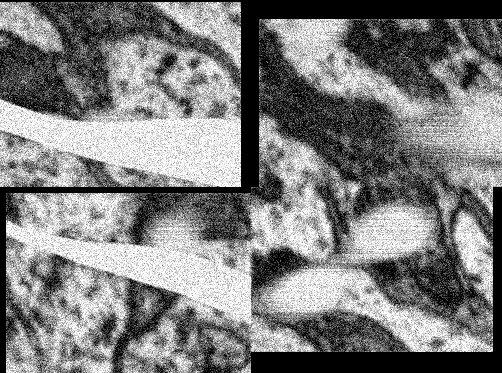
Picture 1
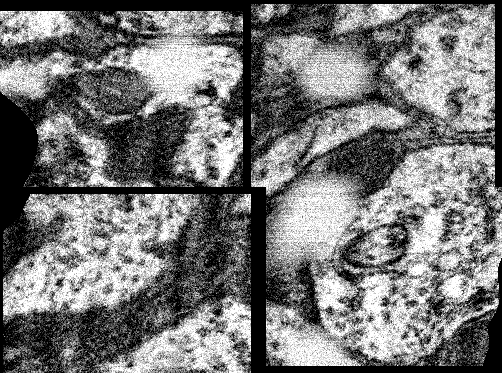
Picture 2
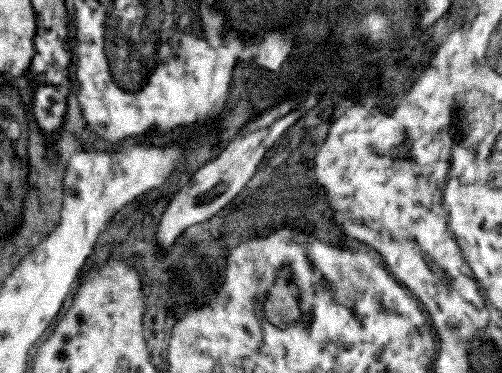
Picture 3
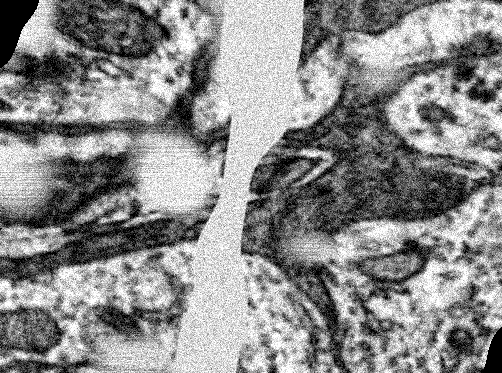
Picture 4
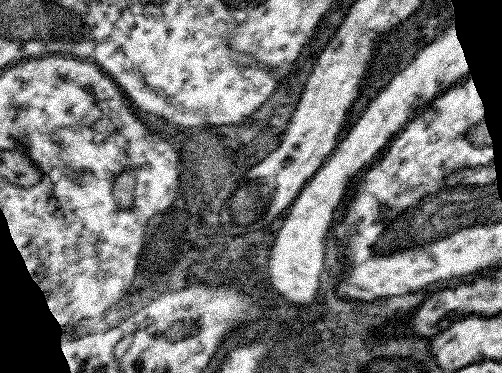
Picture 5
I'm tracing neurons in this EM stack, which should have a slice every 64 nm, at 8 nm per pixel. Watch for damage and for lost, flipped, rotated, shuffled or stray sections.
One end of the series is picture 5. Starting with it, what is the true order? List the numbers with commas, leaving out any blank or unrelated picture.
5, 4, 3, 1, 2

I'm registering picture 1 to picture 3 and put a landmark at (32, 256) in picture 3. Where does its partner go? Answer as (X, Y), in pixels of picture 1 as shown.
(432, 309)

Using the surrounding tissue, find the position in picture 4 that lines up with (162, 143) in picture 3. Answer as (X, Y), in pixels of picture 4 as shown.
(210, 86)

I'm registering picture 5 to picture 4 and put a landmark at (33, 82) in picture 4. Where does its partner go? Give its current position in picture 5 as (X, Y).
(465, 127)

